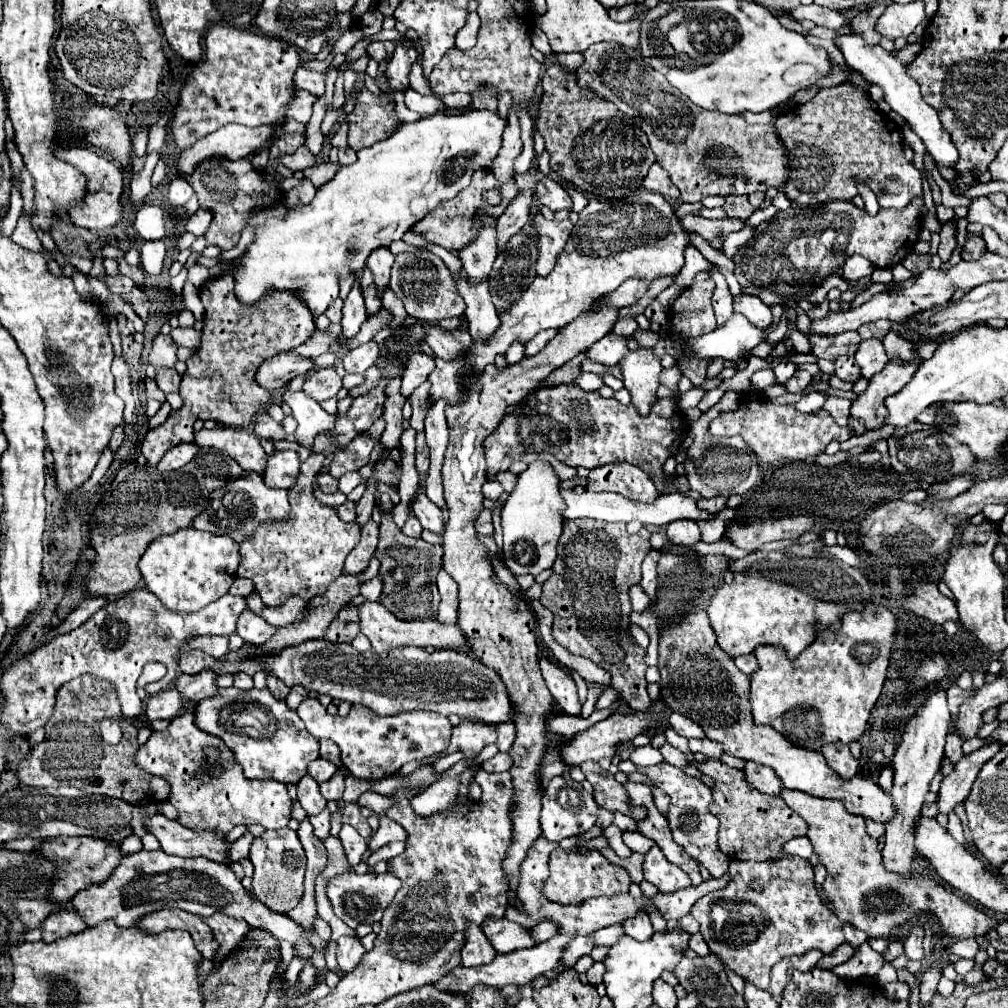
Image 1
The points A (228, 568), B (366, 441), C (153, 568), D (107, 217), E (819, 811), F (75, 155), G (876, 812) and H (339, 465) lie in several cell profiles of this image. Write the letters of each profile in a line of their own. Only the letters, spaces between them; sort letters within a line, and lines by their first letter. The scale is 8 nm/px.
A C
B H
D F
E
G

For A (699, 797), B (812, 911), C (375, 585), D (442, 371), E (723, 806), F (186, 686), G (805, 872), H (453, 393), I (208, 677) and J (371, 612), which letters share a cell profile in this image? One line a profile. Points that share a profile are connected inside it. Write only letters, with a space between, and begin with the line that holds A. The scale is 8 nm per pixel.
A
B G
C
D H
E
F I
J

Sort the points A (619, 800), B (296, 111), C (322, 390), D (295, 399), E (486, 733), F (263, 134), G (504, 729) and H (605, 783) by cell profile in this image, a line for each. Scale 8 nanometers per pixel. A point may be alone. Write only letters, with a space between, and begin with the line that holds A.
A H
B
C
D
E
F
G

